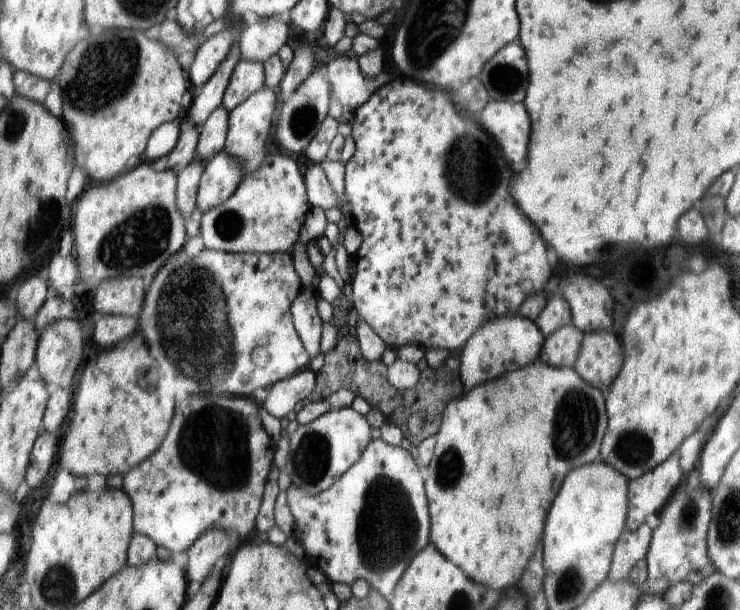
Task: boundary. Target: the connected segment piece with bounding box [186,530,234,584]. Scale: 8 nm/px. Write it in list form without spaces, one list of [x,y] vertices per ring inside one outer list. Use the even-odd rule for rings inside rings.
[[[210,530],[204,537],[189,549],[189,564],[186,565],[186,574],[190,580],[202,582],[216,570],[216,560],[228,552],[233,538],[226,530]]]

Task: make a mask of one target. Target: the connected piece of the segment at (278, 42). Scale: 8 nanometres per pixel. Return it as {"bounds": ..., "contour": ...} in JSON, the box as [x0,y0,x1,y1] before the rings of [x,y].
{"bounds":[238,18,288,62],"contour":[[[262,18],[247,25],[238,34],[240,60],[264,62],[277,55],[288,42],[288,24],[286,19]]]}

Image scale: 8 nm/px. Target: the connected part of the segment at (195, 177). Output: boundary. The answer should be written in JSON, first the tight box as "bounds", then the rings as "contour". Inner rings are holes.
{"bounds":[177,156,204,221],"contour":[[[195,156],[192,162],[189,162],[178,172],[177,205],[186,221],[192,218],[192,212],[197,206],[197,192],[204,169],[204,162],[198,156]]]}

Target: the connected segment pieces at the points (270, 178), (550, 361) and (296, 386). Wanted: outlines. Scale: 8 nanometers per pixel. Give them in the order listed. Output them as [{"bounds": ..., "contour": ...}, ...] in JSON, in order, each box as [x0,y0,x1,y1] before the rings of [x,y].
[{"bounds":[200,154,306,253],"contour":[[[269,154],[260,170],[244,176],[237,192],[208,212],[202,214],[200,234],[206,249],[231,253],[281,253],[296,242],[306,220],[304,179],[294,160],[281,154]]]},{"bounds":[539,325,584,369],"contour":[[[574,325],[562,326],[550,336],[545,336],[545,344],[539,360],[548,366],[574,369],[582,340],[584,340],[584,333]]]},{"bounds":[263,369,316,420],"contour":[[[312,369],[301,370],[293,377],[272,385],[268,389],[268,398],[263,402],[263,408],[272,416],[282,420],[307,400],[314,386],[316,386],[316,373]]]}]

